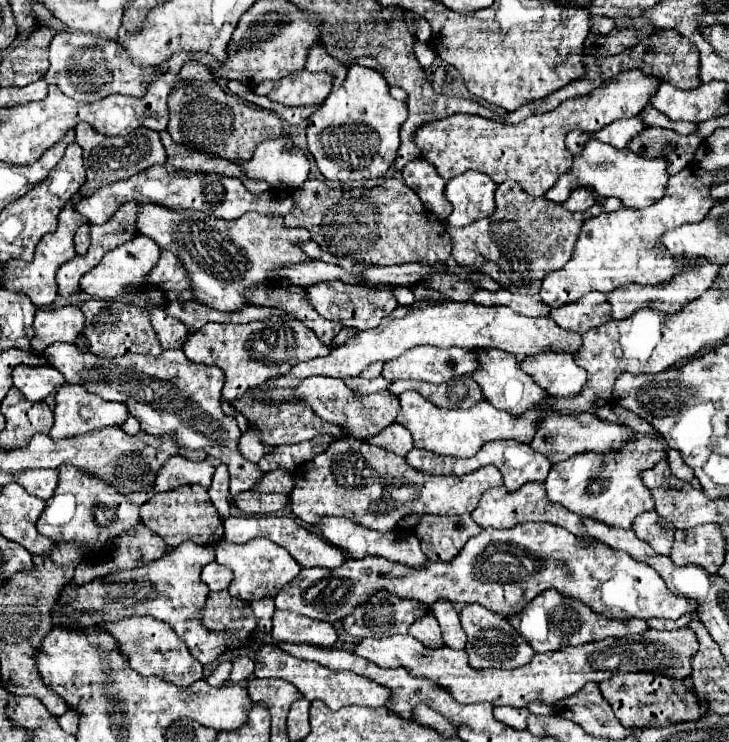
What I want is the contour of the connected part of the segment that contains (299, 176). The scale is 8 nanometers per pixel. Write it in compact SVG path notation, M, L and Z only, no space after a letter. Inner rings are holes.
M284 133L276 139L264 141L254 149L254 155L248 161L238 163L240 169L246 173L246 177L254 181L264 181L272 189L286 189L286 191L296 191L300 189L308 179L310 179L310 161L306 153L296 145L292 133ZM286 139L292 141L292 147L286 147Z

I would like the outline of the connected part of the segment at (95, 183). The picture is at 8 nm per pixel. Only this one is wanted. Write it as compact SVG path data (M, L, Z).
M90 123L76 125L76 143L84 149L84 167L86 167L86 183L80 187L80 195L92 195L98 187L110 185L120 179L128 179L140 171L146 171L152 165L166 163L166 151L160 141L158 131L150 131L148 127L138 127L128 135L100 135Z

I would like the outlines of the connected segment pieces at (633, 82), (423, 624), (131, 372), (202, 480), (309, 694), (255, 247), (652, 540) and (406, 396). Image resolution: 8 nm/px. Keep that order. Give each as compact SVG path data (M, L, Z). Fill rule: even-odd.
M624 71L622 75L594 89L590 95L566 99L556 109L536 113L520 123L504 123L480 115L452 115L426 123L416 131L416 143L422 151L422 157L434 163L444 181L474 169L486 173L494 183L514 179L530 195L542 197L556 183L558 175L570 167L572 153L564 143L570 131L580 129L584 133L598 133L616 119L638 115L648 105L658 83L660 79L656 77L648 77L638 71Z
M426 615L426 619L414 621L408 633L432 649L444 645L442 635L440 635L440 627L438 627L438 621L434 619L434 615Z
M52 343L40 355L46 357L46 365L58 369L66 377L66 383L82 385L86 391L92 391L106 401L126 403L130 415L140 421L144 433L172 437L178 447L206 451L208 457L224 463L230 471L230 499L240 491L252 489L264 477L262 469L240 453L238 439L242 433L238 423L220 407L224 375L218 367L190 361L182 349L168 349L158 357L136 353L98 357L90 351L80 351L72 343Z
M174 457L162 471L168 471L170 477L176 477L180 485L202 485L204 489L208 489L214 465L210 465L208 461L186 461L182 457Z
M264 645L256 653L256 677L280 677L290 681L298 687L298 691L308 699L320 699L332 709L340 709L344 705L366 705L366 707L380 707L386 705L392 697L392 691L384 685L378 685L376 681L370 681L362 675L356 675L354 671L332 671L316 661L302 661L292 657L290 653L282 651L274 645Z
M140 205L138 231L150 237L152 241L156 241L160 249L174 253L188 271L194 301L210 309L216 309L220 313L238 313L240 309L244 309L248 305L246 293L260 285L270 283L272 271L310 261L310 257L306 257L306 253L300 247L302 243L310 241L310 233L302 229L288 229L284 227L282 219L272 215L250 213L250 215L242 215L242 219L222 221L200 211L166 211L166 207L158 207L158 205Z
M646 511L640 513L632 525L634 533L638 535L638 539L646 541L656 553L660 555L668 555L674 543L674 527L670 527L670 523L662 521L656 511Z
M410 389L398 395L400 399L400 413L396 417L396 423L404 425L414 439L414 447L426 449L438 455L452 455L452 457L470 457L474 455L484 443L496 441L496 439L514 439L528 443L536 431L536 419L538 413L528 411L528 415L510 415L506 411L498 411L490 403L476 403L472 409L440 409L426 401L418 391Z

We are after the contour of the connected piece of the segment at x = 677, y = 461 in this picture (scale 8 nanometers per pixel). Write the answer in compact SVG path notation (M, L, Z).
M666 445L666 455L668 455L668 461L670 461L670 469L674 471L674 475L678 475L678 479L684 479L684 481L692 481L692 477L694 477L694 473L692 473L692 469L682 461L682 457L680 457L680 453L676 451L676 449L670 449L668 445Z

